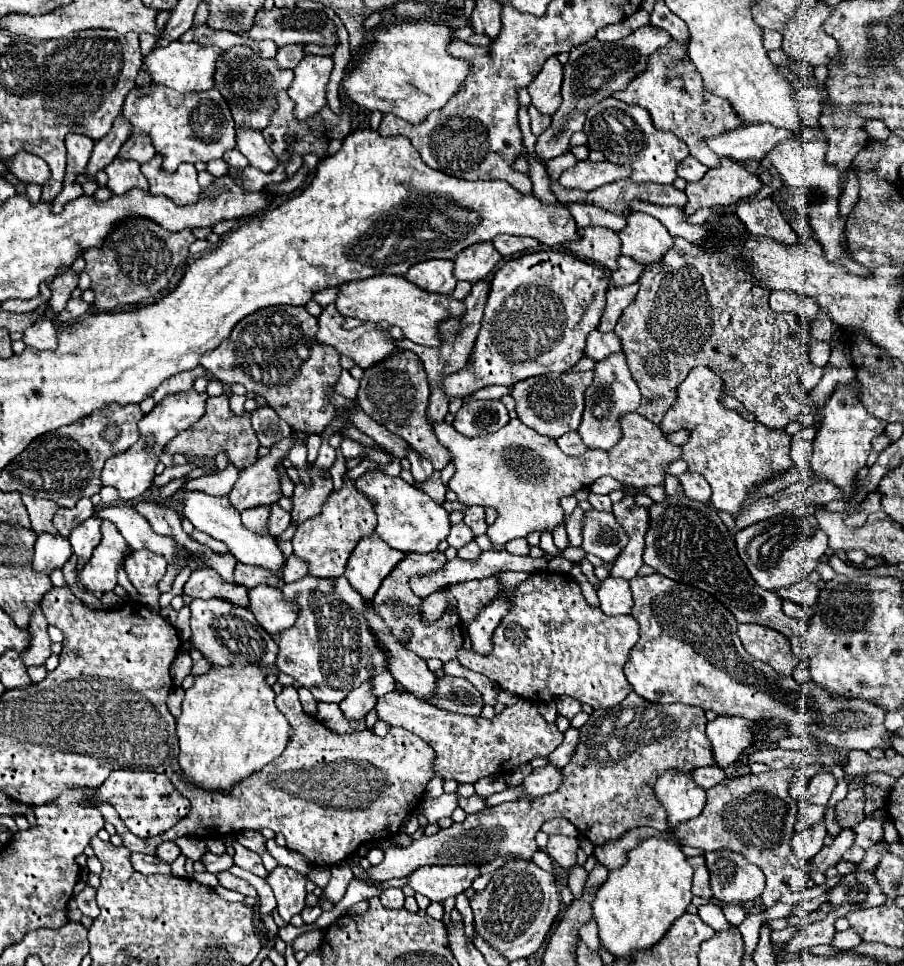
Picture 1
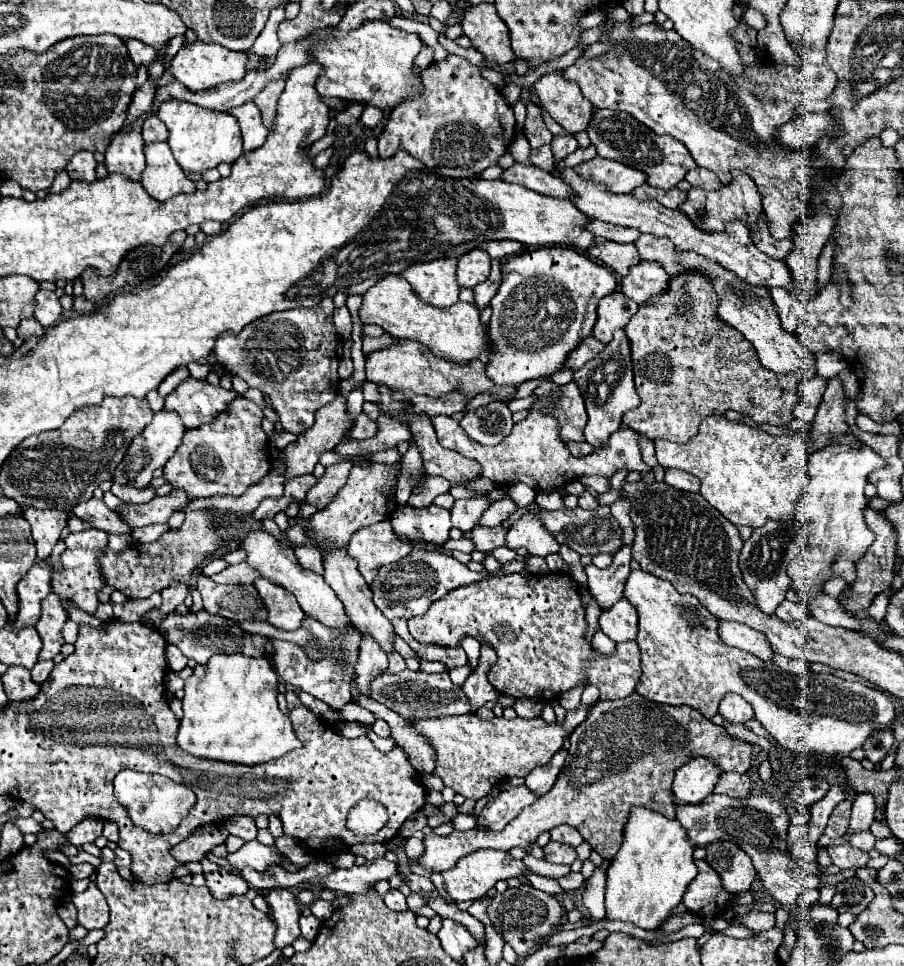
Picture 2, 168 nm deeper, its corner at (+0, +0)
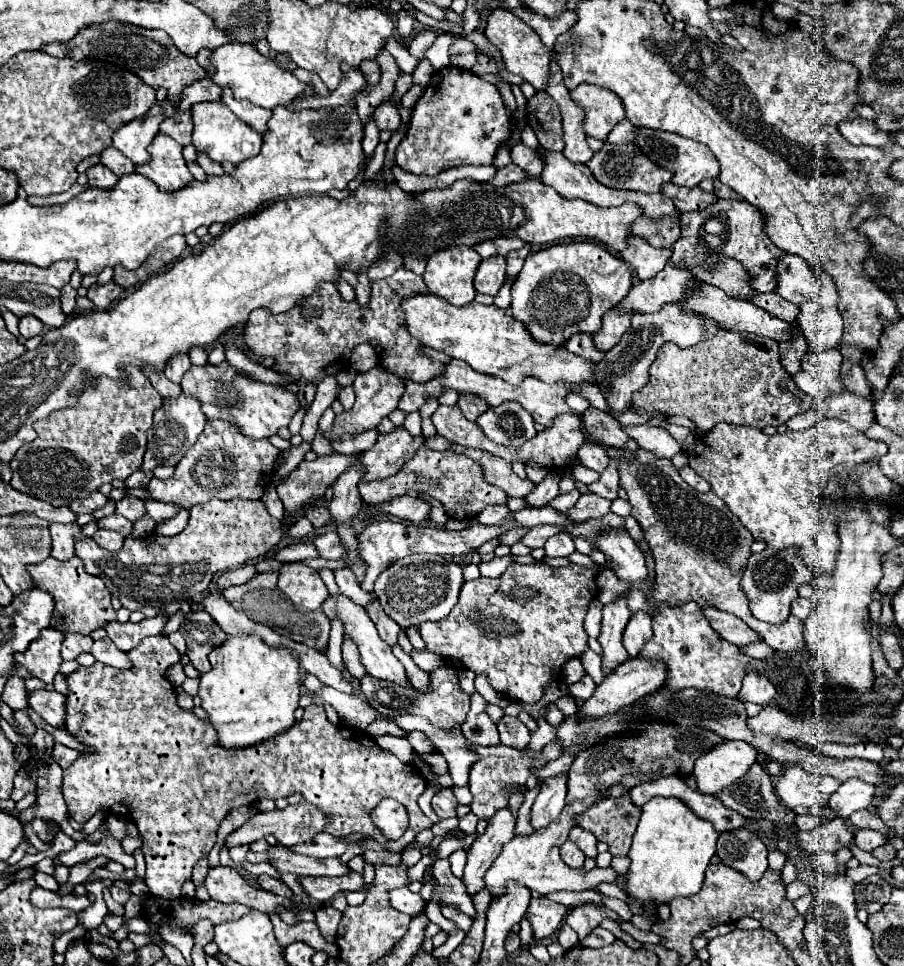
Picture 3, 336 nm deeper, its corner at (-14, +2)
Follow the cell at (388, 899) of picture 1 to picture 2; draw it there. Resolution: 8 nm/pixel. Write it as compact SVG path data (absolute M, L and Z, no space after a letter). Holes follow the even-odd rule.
M390 888L386 894L384 894L384 904L394 910L394 912L402 912L402 910L408 910L408 904L406 904L406 896L396 890L396 888Z

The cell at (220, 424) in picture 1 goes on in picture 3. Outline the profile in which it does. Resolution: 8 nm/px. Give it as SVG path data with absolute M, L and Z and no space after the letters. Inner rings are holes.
M212 420L206 422L206 428L200 434L198 442L178 462L174 476L168 480L152 478L148 490L156 500L174 502L184 508L210 502L212 498L260 500L266 484L272 478L278 456L280 450L274 448L270 440L252 440L226 420Z

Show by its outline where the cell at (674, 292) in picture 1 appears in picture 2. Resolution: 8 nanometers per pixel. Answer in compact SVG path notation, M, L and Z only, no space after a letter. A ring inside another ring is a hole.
M686 272L670 280L668 290L662 296L656 296L650 306L640 306L626 326L626 334L632 344L632 364L636 392L640 396L640 406L626 412L622 422L632 430L646 434L650 440L670 440L670 442L688 442L698 434L700 420L710 414L724 414L726 410L736 410L754 422L766 422L774 426L784 426L794 420L794 406L798 402L796 386L802 378L780 376L762 368L754 346L734 328L716 318L718 294L706 276L696 272Z

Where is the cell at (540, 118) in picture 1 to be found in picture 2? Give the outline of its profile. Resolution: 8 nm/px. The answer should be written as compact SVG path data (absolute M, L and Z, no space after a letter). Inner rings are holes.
M528 102L526 104L526 122L524 122L524 136L528 138L532 148L540 148L544 144L552 142L552 134L546 128L544 120L542 120L542 112L536 104Z

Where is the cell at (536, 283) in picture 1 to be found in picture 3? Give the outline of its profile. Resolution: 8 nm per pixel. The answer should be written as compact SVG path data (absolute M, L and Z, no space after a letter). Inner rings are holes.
M564 242L532 252L526 258L520 274L512 284L510 310L512 316L526 326L530 336L536 338L536 342L560 348L574 334L594 334L596 330L600 330L604 312L618 306L626 298L630 286L632 286L630 268L620 258L610 254L606 248L594 242Z

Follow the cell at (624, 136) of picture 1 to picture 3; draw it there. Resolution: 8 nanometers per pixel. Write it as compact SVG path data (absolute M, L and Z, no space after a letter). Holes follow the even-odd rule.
M636 126L634 128L634 144L656 166L670 170L674 174L672 182L676 186L688 186L688 188L692 188L692 186L698 186L700 180L704 180L704 178L716 178L718 176L718 162L716 162L714 154L708 150L708 146L704 146L700 142L692 142L690 138L676 136L676 134L662 132L662 130L652 130L652 128Z

